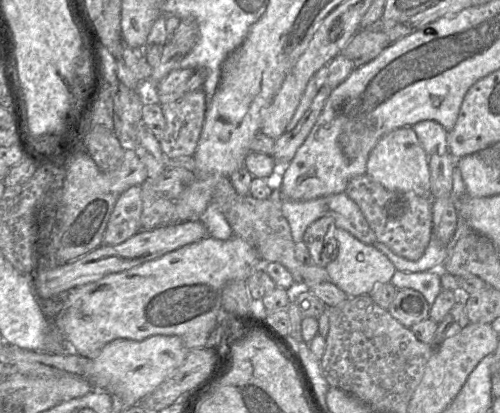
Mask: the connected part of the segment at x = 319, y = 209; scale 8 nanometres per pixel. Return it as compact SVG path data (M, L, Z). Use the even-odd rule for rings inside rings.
M327 197L306 201L282 199L281 210L289 223L292 239L297 243L303 241L309 225L327 215Z

